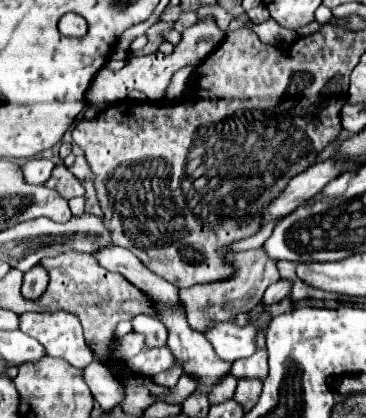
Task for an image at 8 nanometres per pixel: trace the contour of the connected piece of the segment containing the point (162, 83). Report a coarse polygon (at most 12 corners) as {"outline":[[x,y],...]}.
{"outline":[[213,18],[185,28],[171,54],[133,58],[101,70],[87,100],[101,110],[131,90],[165,102],[171,76],[197,66],[225,34]]}

